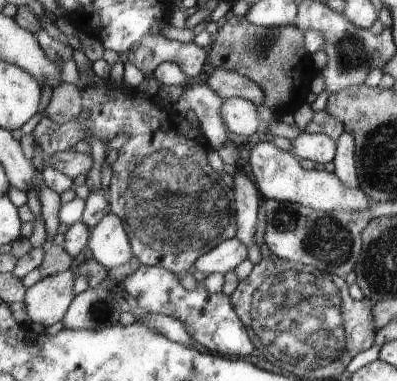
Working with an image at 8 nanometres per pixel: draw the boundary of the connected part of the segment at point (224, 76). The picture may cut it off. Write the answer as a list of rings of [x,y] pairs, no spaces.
[[[209,68],[211,75],[203,76],[202,83],[213,89],[223,100],[229,98],[242,98],[255,103],[264,105],[268,95],[263,88],[255,81],[244,77],[235,72],[220,68]]]

